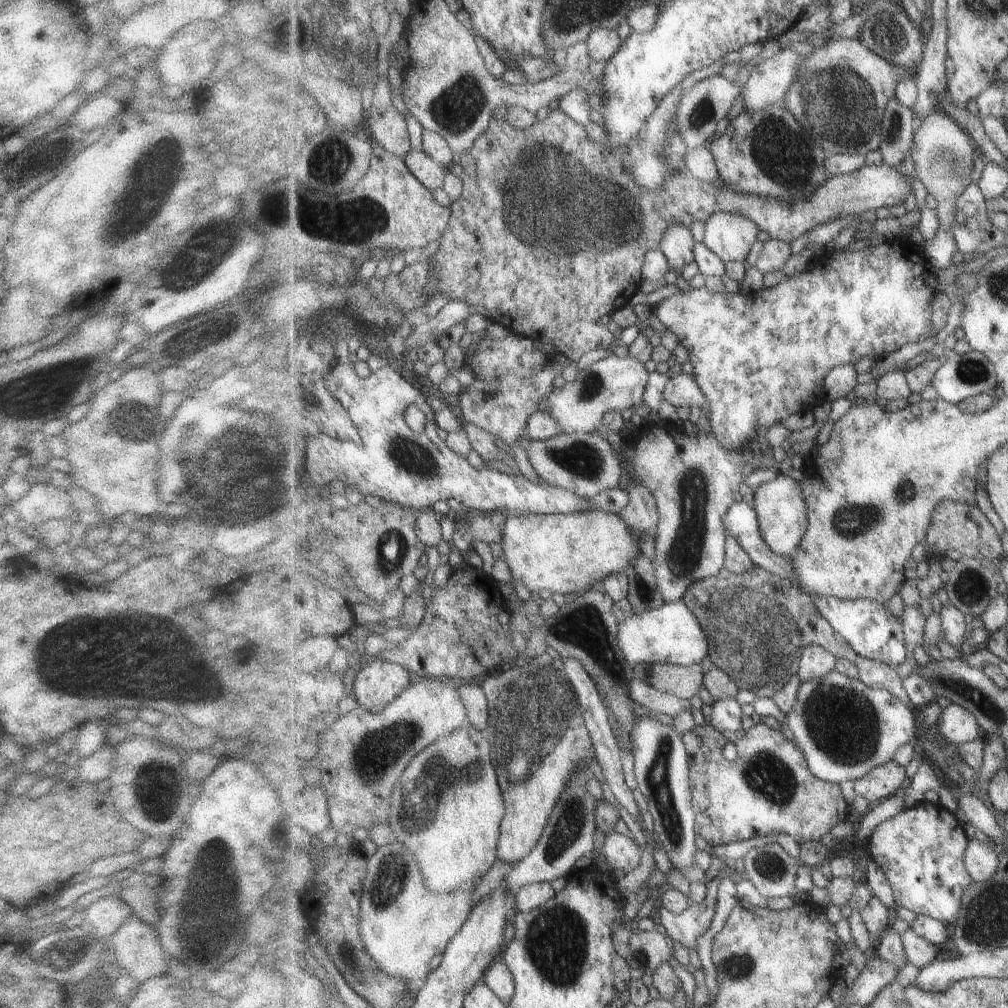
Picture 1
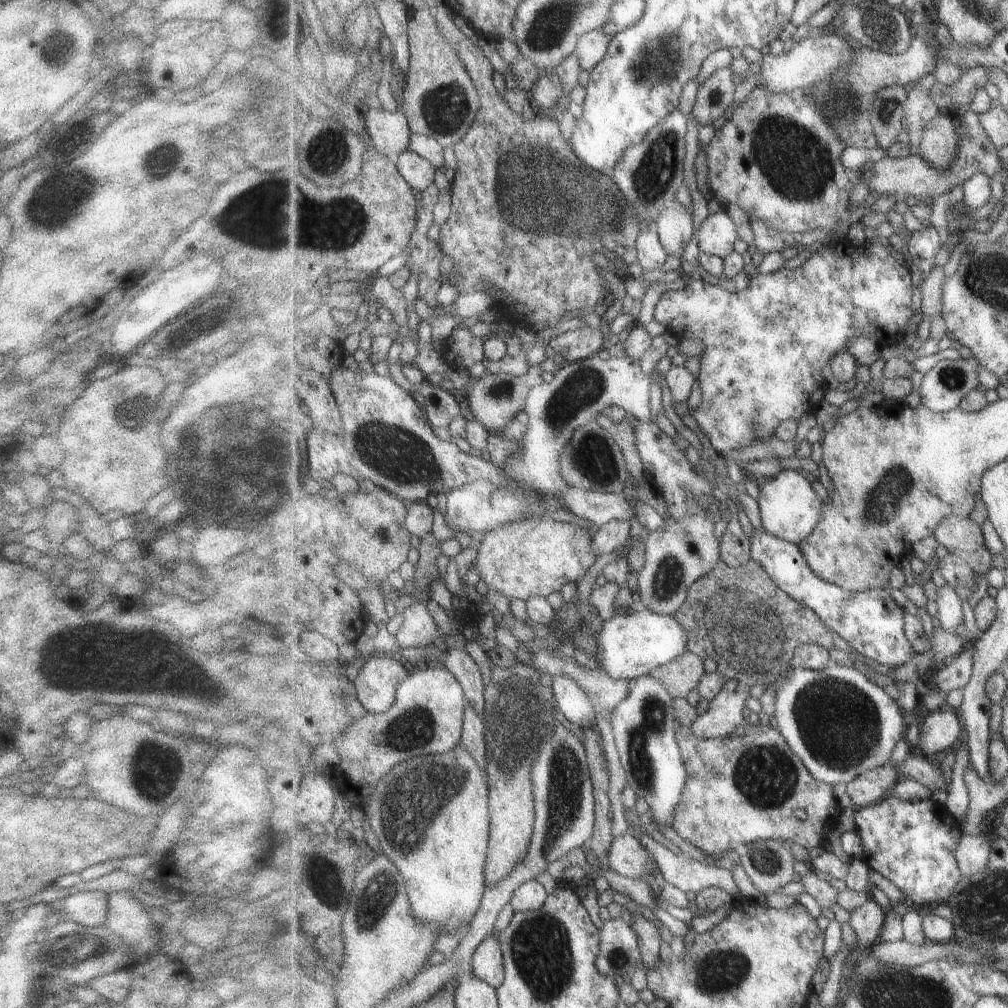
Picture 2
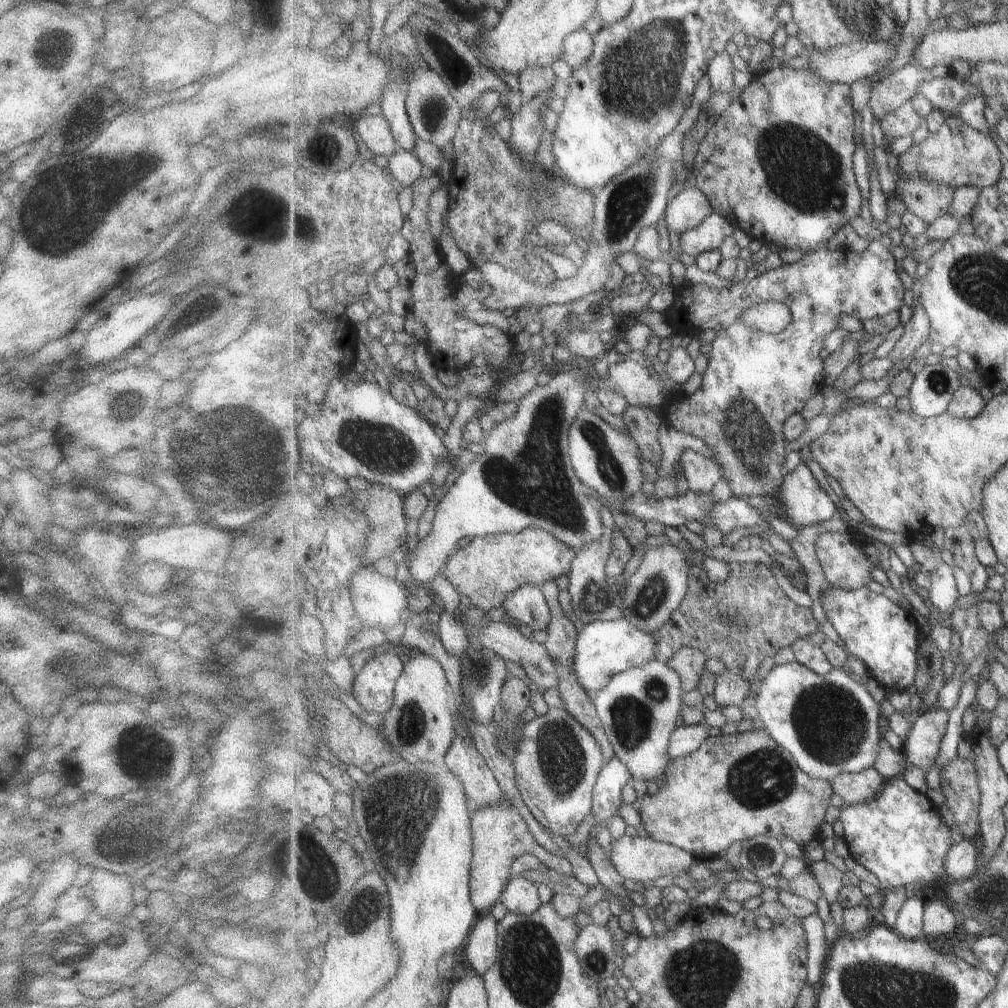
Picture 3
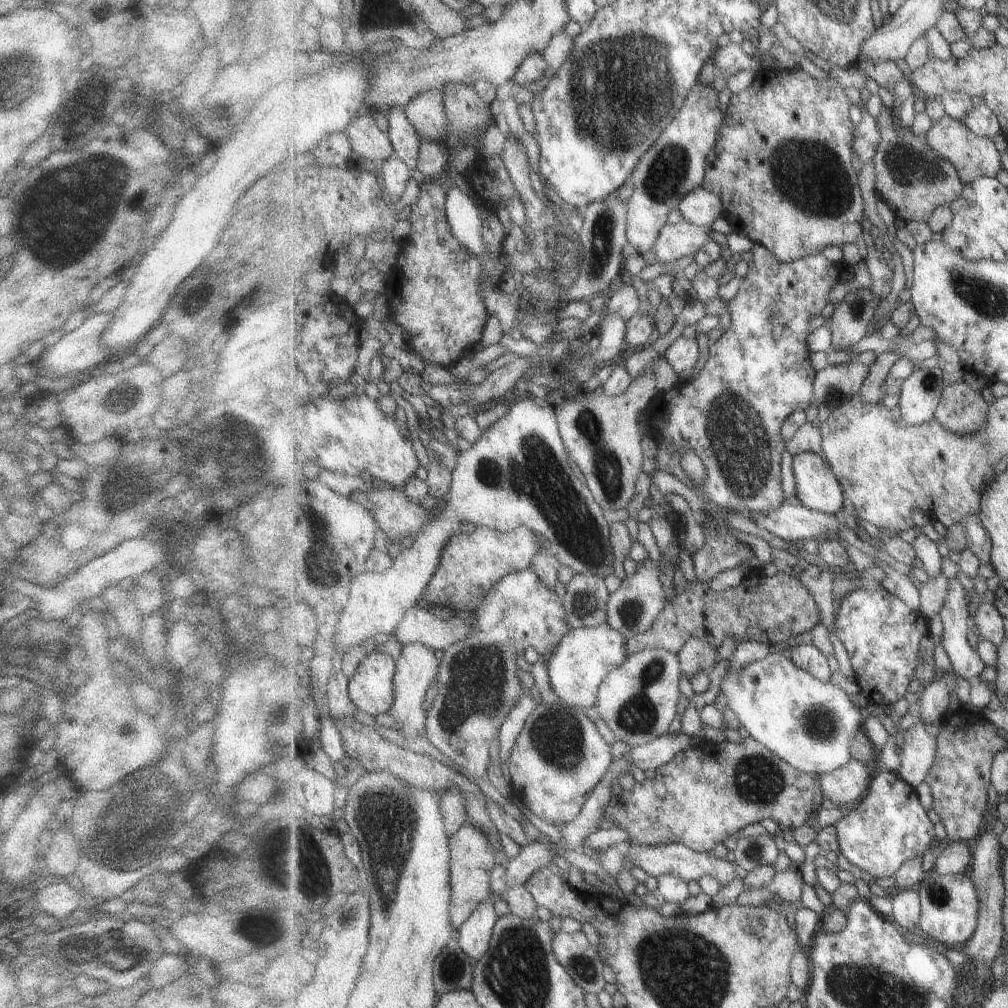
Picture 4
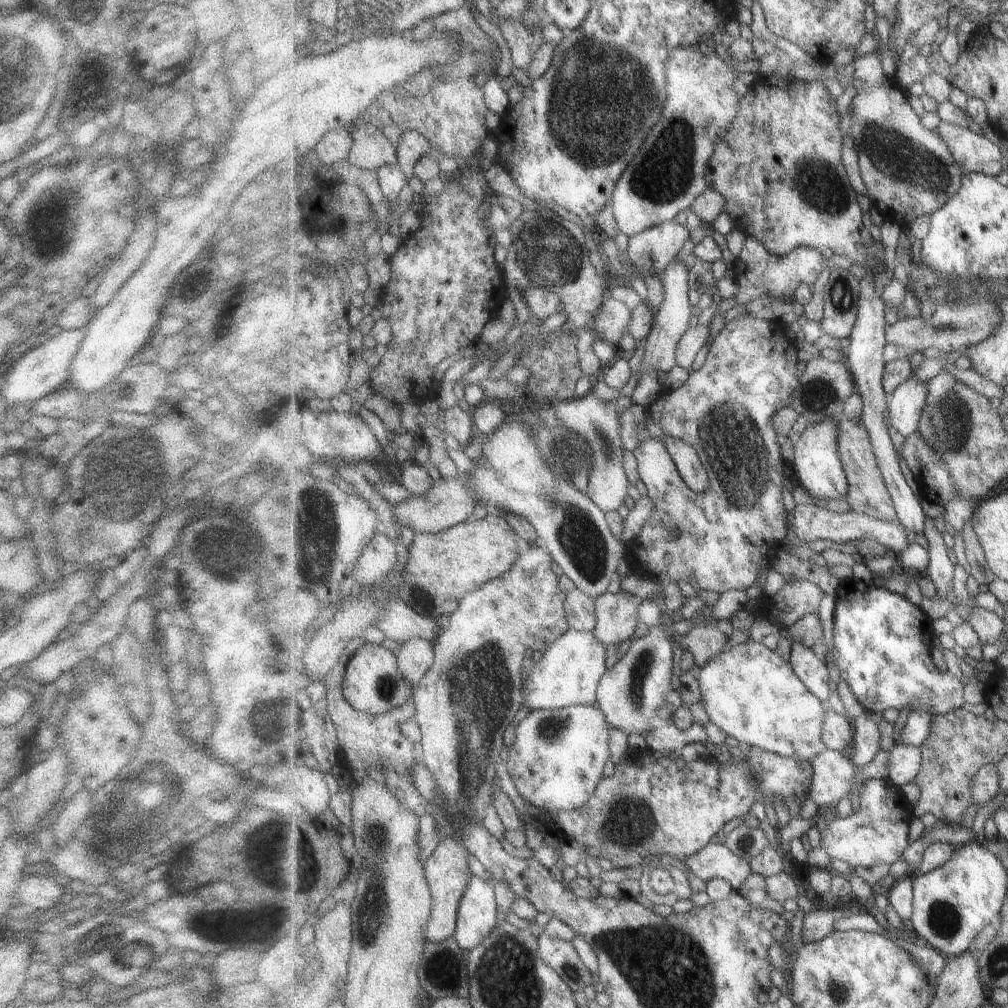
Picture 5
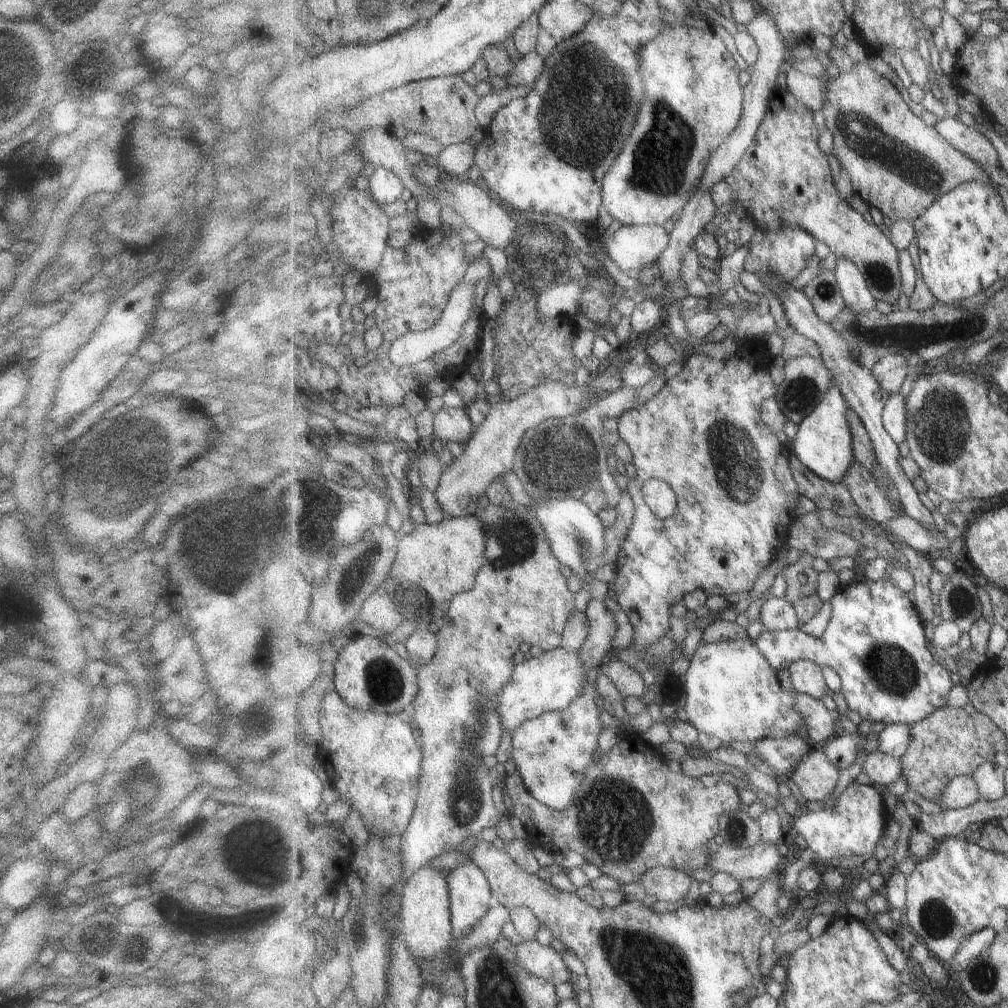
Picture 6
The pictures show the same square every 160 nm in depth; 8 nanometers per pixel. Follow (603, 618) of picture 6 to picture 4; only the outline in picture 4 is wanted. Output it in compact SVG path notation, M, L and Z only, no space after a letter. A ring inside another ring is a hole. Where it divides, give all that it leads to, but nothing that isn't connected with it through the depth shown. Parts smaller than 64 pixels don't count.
M648 559L638 563L638 570L628 575L612 594L608 601L608 624L616 630L622 631L628 639L649 631L657 618L663 613L671 599L673 587L664 587L661 582L661 568L658 562Z

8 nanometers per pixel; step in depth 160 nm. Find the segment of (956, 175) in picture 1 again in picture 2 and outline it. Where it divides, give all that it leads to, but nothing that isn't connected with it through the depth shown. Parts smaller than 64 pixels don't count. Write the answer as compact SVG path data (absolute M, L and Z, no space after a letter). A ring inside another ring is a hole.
M944 111L927 124L919 152L929 164L937 164L937 168L953 166L959 148L956 120L954 114ZM935 266L931 274L918 287L921 294L919 311L930 320L933 320L942 312L944 281L945 270L943 270L943 266Z

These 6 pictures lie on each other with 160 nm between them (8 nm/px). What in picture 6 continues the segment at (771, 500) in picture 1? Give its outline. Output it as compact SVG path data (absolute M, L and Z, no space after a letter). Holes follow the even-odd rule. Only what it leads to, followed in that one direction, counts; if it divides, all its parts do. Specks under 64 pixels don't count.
M834 380L832 387L829 388L817 408L805 420L800 422L792 442L793 452L801 459L801 462L809 470L832 483L843 482L845 476L848 475L848 470L855 462L848 410L847 401Z

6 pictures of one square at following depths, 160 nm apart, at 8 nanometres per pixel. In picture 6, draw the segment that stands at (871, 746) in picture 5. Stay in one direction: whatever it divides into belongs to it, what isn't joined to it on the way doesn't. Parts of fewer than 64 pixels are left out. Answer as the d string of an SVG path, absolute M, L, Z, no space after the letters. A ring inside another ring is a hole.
M857 730L853 734L845 733L844 736L829 739L821 745L821 749L840 769L849 768L851 764L855 764L861 752L861 741L864 737Z

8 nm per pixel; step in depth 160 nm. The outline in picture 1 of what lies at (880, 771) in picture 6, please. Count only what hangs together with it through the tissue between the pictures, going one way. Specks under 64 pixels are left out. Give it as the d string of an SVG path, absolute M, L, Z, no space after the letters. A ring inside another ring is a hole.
M953 703L944 710L935 726L939 728L939 734L947 742L957 745L973 742L978 738L983 739L985 734L977 724L975 716L972 716L967 708Z

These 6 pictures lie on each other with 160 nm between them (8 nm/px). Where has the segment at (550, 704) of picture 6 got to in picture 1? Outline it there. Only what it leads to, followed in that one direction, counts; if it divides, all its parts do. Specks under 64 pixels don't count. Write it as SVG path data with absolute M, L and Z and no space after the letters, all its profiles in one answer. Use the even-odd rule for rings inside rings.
M683 600L665 603L661 608L634 612L617 628L619 648L623 652L631 668L637 664L669 663L690 666L701 663L709 655L708 636L704 628L691 609L687 608Z

